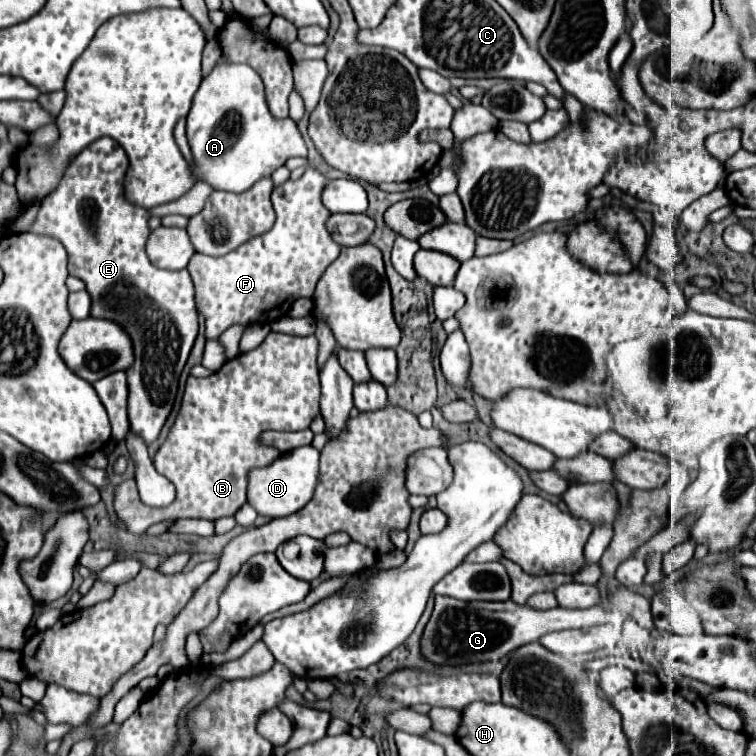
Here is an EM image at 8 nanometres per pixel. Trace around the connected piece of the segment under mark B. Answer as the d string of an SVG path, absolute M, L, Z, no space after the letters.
M269 333L265 341L247 353L229 359L219 371L211 377L199 379L189 377L187 389L183 395L181 411L175 419L175 425L169 431L167 441L159 447L155 455L155 469L165 475L177 487L177 499L165 507L147 511L137 497L135 481L125 481L115 487L115 511L125 521L127 529L133 533L143 533L151 525L165 519L183 519L183 517L199 517L199 519L219 519L227 515L235 515L241 505L247 501L247 475L251 469L271 465L281 453L271 447L263 447L259 443L259 433L267 429L275 431L301 431L307 429L313 417L320 411L319 400L321 386L319 367L317 367L317 337L293 337L283 333Z

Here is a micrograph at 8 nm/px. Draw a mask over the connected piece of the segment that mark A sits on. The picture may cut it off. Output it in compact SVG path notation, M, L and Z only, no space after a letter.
M221 61L213 67L213 71L203 79L199 91L193 97L193 107L187 115L187 139L191 145L193 159L197 163L197 171L193 171L197 181L209 183L217 191L243 193L253 183L263 177L271 177L271 173L281 167L289 157L307 157L305 141L297 129L293 119L277 119L271 115L265 99L263 79L249 67L239 63Z

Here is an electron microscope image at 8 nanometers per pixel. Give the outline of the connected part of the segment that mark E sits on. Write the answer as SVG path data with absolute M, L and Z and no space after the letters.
M103 137L85 147L77 157L71 159L59 185L43 199L39 215L29 231L59 239L69 255L69 275L85 281L87 291L93 299L91 317L111 319L131 335L135 363L127 369L129 383L129 423L131 433L139 435L147 445L153 443L175 403L179 375L187 363L191 347L197 337L197 309L195 309L195 287L189 271L165 271L155 267L147 253L145 243L151 235L149 217L151 213L125 197L125 171L127 155L113 139Z

